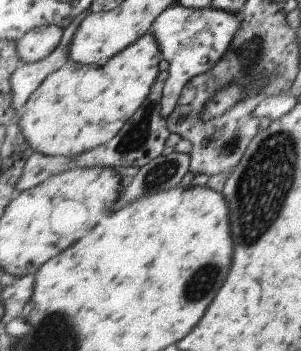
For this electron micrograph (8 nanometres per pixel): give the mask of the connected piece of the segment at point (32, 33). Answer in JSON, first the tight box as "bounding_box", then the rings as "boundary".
{"bounding_box":[17,25,64,64],"boundary":[[[41,25],[30,29],[17,40],[17,55],[25,64],[47,57],[61,41],[64,29],[57,25]]]}

